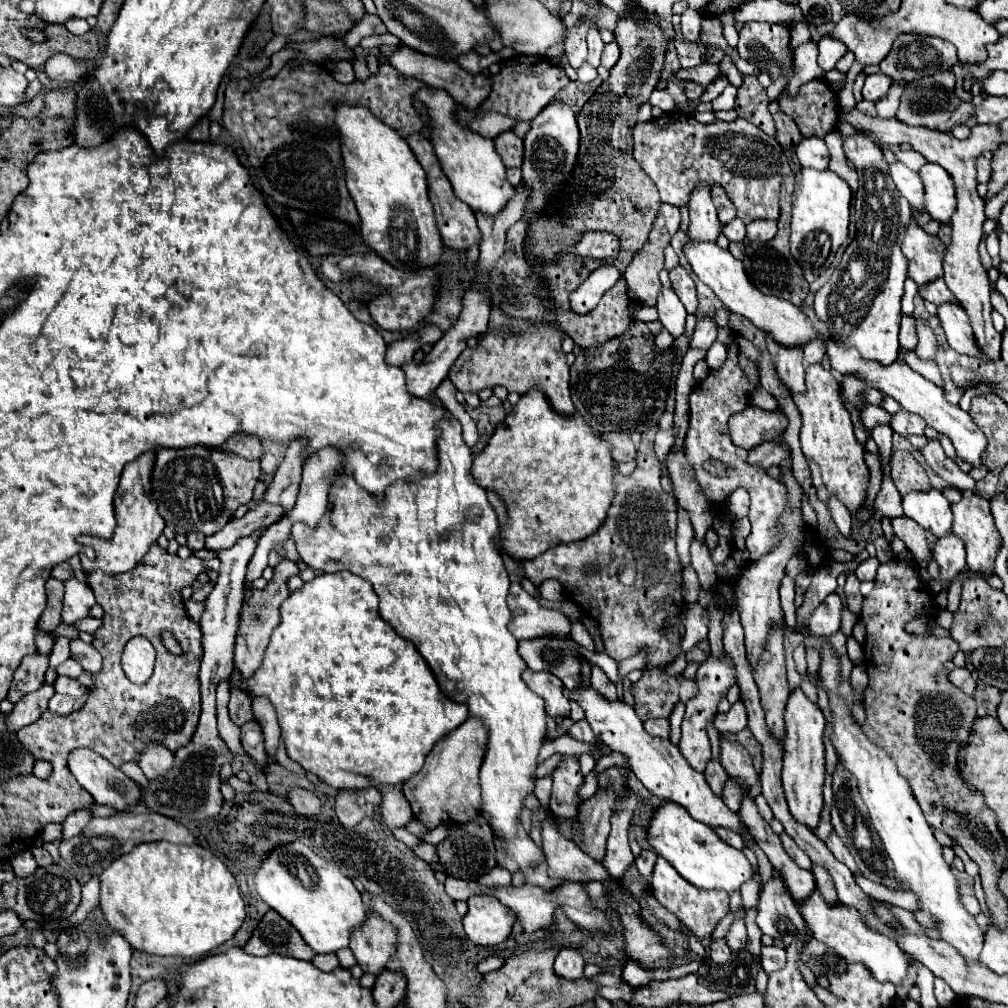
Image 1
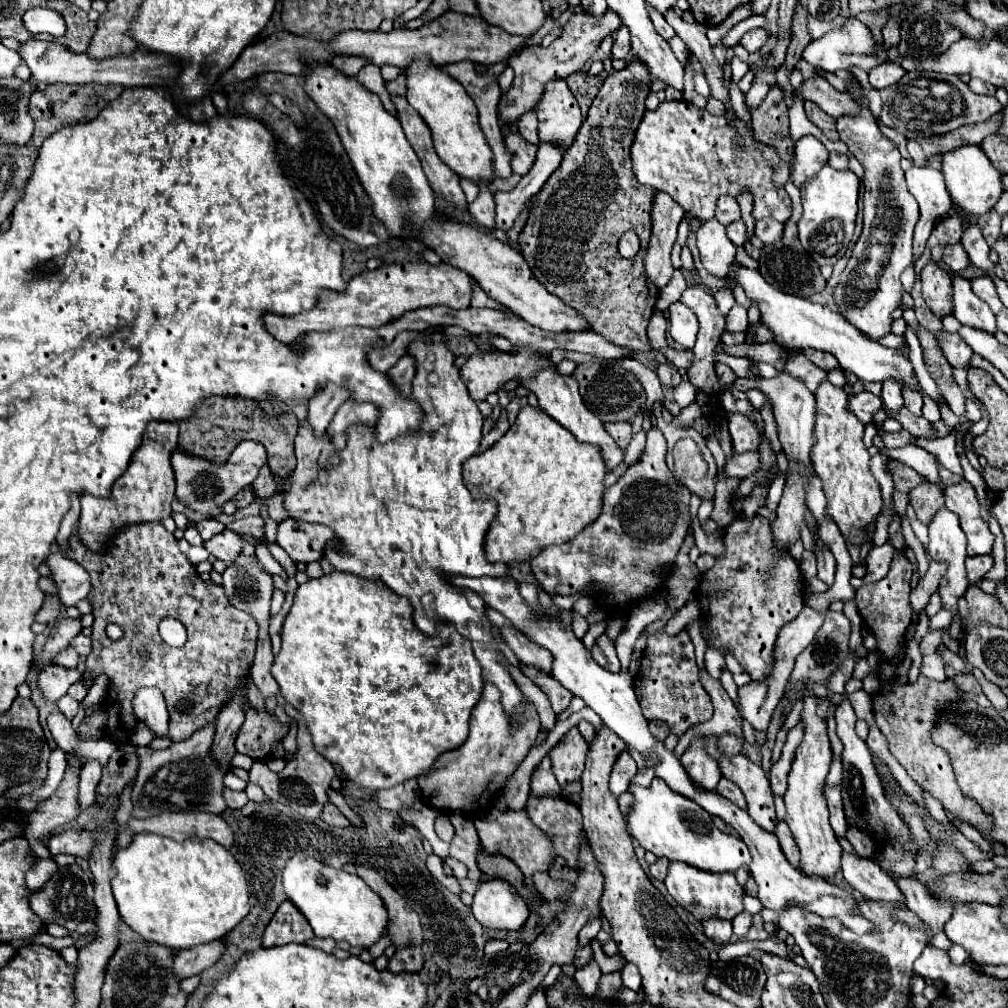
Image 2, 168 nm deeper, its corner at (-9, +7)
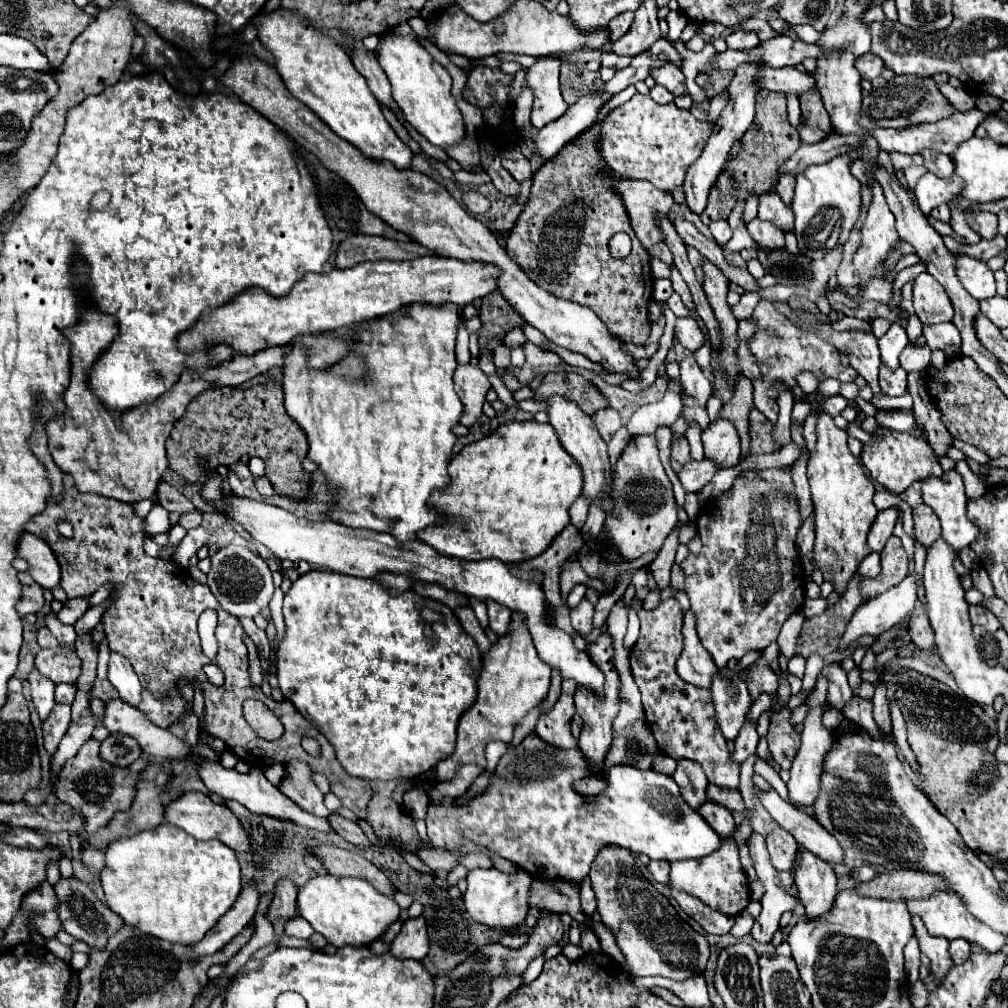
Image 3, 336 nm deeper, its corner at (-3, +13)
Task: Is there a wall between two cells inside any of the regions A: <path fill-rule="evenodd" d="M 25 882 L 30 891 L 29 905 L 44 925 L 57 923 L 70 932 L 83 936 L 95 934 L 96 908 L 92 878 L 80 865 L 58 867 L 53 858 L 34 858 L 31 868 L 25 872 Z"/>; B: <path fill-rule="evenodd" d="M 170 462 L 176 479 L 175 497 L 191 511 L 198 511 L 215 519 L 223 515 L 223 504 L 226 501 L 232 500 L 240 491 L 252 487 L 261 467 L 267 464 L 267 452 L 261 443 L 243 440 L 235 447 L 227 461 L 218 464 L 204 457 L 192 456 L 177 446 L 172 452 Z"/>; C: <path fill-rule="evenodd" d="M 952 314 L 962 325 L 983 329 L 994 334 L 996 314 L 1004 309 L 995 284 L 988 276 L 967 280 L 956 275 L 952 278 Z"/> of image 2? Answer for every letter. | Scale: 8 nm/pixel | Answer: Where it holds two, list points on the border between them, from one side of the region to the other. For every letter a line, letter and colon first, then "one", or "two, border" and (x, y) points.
A: two, border (58, 867), (42, 886), (30, 892)
B: one
C: two, border (971, 280), (972, 290), (995, 314)

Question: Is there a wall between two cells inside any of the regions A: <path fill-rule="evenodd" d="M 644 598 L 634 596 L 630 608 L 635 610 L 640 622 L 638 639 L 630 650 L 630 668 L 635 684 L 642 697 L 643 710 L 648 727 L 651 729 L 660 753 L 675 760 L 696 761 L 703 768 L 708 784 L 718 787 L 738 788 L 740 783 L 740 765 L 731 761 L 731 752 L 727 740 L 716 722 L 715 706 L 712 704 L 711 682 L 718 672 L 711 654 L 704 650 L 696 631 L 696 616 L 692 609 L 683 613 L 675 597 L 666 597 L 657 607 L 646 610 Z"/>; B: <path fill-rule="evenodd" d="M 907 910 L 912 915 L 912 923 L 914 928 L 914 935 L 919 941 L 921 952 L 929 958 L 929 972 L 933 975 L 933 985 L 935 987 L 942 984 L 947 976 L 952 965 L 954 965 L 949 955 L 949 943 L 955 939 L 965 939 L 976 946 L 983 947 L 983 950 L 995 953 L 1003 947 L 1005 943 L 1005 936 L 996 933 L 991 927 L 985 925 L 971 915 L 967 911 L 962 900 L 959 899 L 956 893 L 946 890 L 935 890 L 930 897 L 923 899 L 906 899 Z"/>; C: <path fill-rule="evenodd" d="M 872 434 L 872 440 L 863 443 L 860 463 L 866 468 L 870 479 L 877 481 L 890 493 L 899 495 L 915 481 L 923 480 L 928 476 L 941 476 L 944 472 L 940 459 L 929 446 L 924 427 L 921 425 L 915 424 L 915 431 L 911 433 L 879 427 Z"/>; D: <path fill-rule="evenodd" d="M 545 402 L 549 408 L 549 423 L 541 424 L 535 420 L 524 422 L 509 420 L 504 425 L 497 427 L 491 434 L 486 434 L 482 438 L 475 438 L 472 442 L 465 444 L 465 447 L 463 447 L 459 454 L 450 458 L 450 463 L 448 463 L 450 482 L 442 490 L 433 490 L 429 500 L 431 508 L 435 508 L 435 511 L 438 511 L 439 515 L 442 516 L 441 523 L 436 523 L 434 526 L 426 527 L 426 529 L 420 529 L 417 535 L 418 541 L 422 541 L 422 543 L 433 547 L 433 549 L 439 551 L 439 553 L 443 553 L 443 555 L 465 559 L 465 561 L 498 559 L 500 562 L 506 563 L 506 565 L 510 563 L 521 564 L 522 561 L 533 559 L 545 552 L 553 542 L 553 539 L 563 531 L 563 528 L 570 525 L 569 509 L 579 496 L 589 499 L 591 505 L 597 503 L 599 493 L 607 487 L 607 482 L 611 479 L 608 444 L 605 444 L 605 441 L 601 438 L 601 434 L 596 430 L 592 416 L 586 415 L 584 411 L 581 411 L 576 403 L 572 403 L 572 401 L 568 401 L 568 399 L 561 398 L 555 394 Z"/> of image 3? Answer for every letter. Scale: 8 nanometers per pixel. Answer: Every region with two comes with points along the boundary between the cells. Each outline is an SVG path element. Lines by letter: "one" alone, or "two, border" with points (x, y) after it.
A: two, border (684, 613), (680, 628), (682, 648), (675, 663), (676, 673), (684, 681), (709, 689)
B: two, border (912, 916), (916, 915), (931, 934), (944, 937), (949, 942)
C: one
D: two, border (549, 422), (562, 448), (580, 469), (582, 474), (581, 495)

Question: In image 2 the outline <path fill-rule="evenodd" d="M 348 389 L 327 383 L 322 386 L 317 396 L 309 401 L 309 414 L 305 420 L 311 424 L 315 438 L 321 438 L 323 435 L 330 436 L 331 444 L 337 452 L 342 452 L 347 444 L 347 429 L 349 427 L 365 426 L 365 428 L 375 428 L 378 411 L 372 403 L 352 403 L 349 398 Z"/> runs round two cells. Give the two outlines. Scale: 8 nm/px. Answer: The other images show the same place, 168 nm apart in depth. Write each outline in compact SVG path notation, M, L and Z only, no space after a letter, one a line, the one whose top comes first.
M327 383L322 386L317 396L309 401L309 414L305 420L311 424L315 438L326 435L329 422L332 421L337 408L348 400L348 389Z
M347 400L337 408L335 416L329 422L326 434L330 436L335 450L342 452L347 444L349 427L365 426L373 429L376 419L378 419L378 411L372 403L352 403Z

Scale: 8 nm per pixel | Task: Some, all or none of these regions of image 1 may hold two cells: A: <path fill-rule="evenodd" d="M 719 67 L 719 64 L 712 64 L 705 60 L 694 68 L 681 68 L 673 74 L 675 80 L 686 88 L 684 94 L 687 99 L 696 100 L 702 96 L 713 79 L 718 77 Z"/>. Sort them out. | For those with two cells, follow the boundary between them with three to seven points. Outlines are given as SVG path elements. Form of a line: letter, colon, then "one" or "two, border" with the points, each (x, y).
A: two, border (675, 78), (688, 79), (708, 86)

